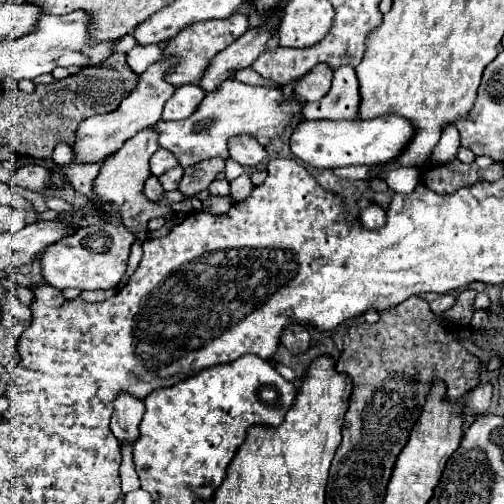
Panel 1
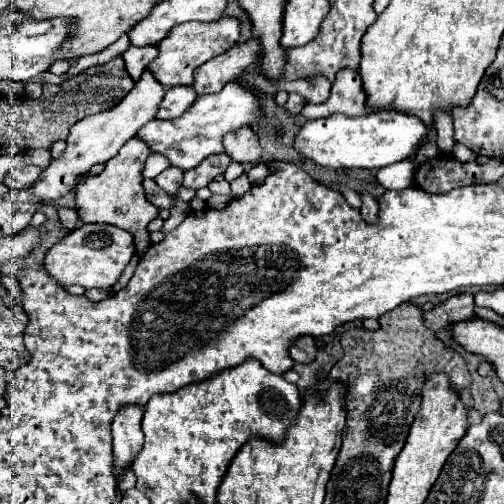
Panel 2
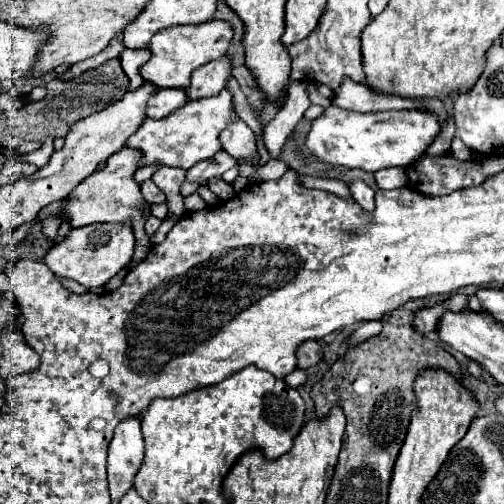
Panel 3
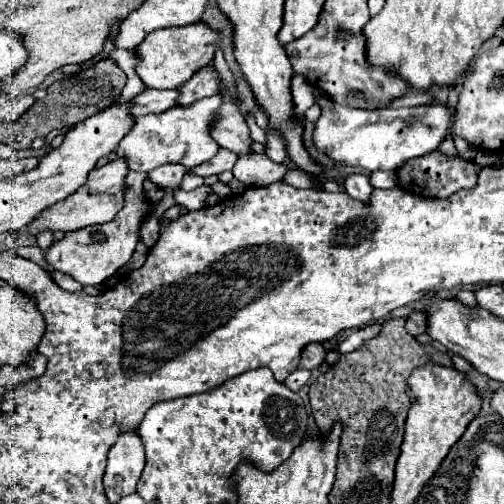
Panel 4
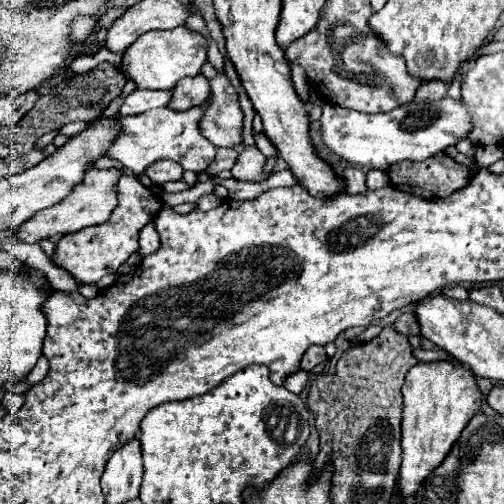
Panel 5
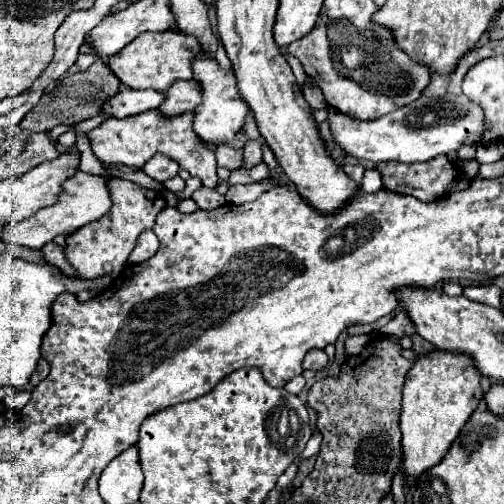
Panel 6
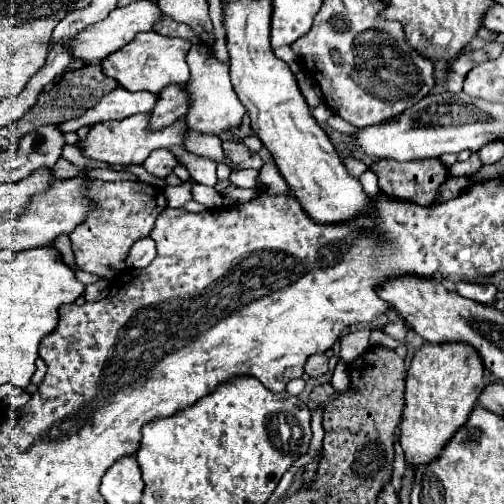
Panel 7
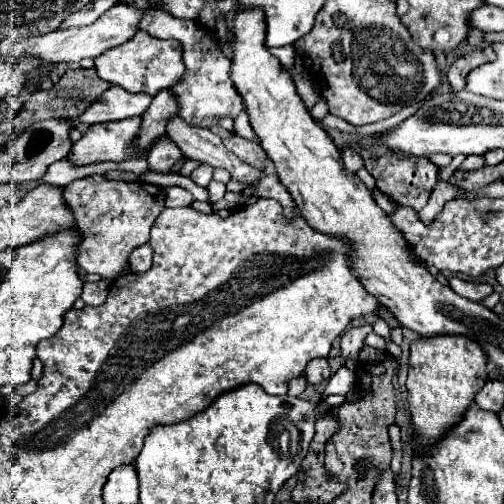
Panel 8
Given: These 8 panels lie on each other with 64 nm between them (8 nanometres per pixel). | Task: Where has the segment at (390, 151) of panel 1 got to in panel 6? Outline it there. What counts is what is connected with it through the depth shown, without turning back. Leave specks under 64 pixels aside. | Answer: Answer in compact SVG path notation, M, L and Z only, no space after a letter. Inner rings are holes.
M464 94L442 98L420 96L416 102L374 120L356 120L336 108L328 108L328 124L334 142L358 162L426 162L438 154L456 152L462 144L476 144L484 128L484 114Z

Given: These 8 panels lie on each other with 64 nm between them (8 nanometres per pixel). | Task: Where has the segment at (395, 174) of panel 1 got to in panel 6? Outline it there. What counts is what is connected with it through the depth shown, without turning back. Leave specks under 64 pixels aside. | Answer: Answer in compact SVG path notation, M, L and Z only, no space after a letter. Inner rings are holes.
M370 168L366 170L364 174L364 180L362 180L362 190L364 192L378 192L384 188L384 182L382 182L382 176L376 168Z

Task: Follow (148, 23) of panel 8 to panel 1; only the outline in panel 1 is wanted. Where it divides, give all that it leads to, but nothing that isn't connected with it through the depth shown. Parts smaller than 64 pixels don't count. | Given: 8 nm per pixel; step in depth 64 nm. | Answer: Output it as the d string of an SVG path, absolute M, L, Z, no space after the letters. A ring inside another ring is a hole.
M236 136L230 144L230 158L234 158L238 164L246 168L256 168L266 158L266 148L252 140L250 136Z

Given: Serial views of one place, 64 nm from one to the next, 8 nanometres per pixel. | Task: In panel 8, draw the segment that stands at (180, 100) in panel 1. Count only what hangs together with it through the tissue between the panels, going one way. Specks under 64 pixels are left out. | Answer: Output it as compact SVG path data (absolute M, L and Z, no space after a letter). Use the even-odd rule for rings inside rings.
M112 86L80 118L72 120L72 128L76 128L80 122L100 124L100 122L112 122L112 120L124 120L130 116L140 116L148 110L150 102L152 102L152 96L148 96L144 92L130 94L124 88Z

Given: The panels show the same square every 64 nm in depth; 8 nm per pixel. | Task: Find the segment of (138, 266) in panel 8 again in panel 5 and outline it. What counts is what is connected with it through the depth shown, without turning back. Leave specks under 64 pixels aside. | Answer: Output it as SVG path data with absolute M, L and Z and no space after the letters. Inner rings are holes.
M148 222L144 228L142 228L142 232L140 232L140 252L142 252L142 256L148 256L148 254L152 254L152 252L156 252L156 248L158 248L158 232L156 232L156 226L154 226L154 222Z

